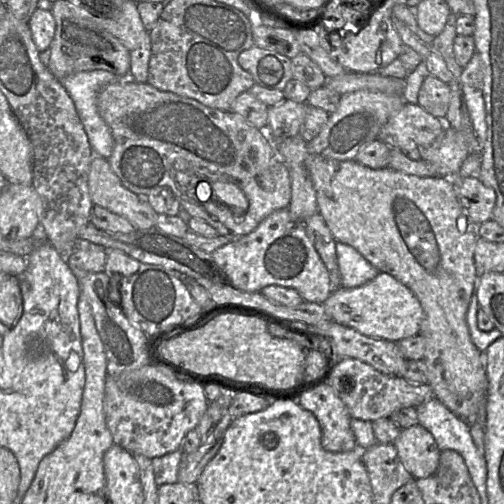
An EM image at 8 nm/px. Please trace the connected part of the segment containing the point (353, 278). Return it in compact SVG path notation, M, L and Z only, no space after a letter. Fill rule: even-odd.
M336 241L335 248L341 276L341 287L361 286L379 274L380 271L352 246Z

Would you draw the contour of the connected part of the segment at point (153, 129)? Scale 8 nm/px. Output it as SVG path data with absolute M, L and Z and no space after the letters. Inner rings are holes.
M131 79L120 80L103 87L97 96L97 108L99 115L109 127L114 141L112 153L107 161L112 171L121 181L122 185L131 192L135 193L138 197L146 200L146 195L148 195L151 190L159 187L168 187L180 203L182 210L185 210L191 217L204 220L217 231L218 235L228 236L232 239L251 233L256 229L259 223L272 212L288 208L291 198L289 168L276 153L273 147L273 139L269 136L265 129L258 129L252 126L241 115L232 111L222 111L210 108L194 99L180 96L172 92L161 91L150 84L137 83ZM216 180L231 182L243 191L248 200L248 208L244 214L235 215L233 211L238 212L238 210L232 209L229 206L222 206L219 199L213 192L211 185L211 182Z

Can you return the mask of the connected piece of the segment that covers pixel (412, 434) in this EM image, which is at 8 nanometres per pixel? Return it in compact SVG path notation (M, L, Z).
M419 423L402 429L393 444L413 478L427 478L437 470L441 451L432 434Z

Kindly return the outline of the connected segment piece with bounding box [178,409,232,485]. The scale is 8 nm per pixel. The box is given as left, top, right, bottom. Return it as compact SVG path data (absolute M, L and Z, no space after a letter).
M228 412L217 423L212 435L207 442L201 445L195 452L184 455L178 469L178 482L195 485L207 464L219 451L226 430L232 422Z

